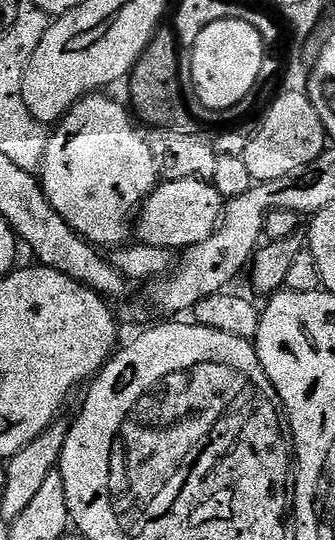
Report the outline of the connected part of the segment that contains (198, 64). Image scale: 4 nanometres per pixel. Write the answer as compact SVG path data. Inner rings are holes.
M220 20L211 22L191 46L187 56L187 72L193 75L193 92L205 108L213 112L225 112L236 104L241 104L253 92L257 79L262 79L267 59L267 46L247 22Z

